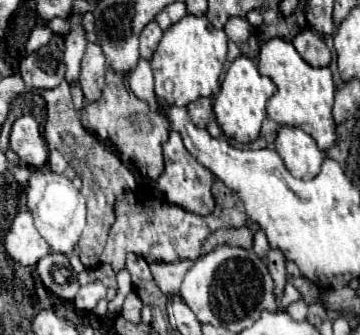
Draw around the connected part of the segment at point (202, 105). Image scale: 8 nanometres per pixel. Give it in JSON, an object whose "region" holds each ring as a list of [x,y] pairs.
{"region":[[[201,97],[201,99],[193,101],[193,103],[189,103],[189,105],[187,105],[187,111],[189,111],[191,121],[193,121],[197,127],[205,127],[207,121],[209,121],[209,117],[211,117],[213,103],[211,103],[211,99]]]}

